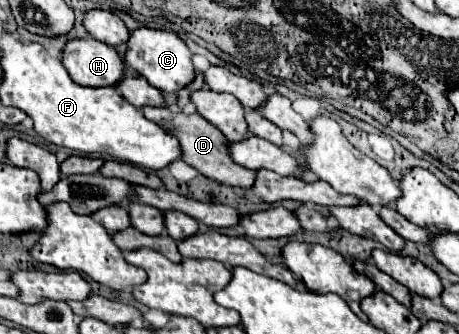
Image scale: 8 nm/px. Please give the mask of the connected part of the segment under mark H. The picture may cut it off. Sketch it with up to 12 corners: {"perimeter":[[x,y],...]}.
{"perimeter":[[93,37],[69,41],[63,65],[85,87],[125,77],[115,47]]}

